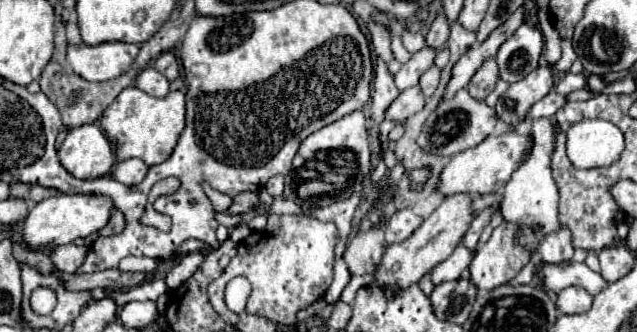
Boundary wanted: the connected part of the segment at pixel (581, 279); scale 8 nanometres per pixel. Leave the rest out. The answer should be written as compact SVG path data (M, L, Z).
M560 263L560 265L548 265L542 269L544 283L540 285L544 291L562 291L566 287L582 287L590 295L596 295L602 291L608 283L602 279L600 273L592 271L586 263Z

